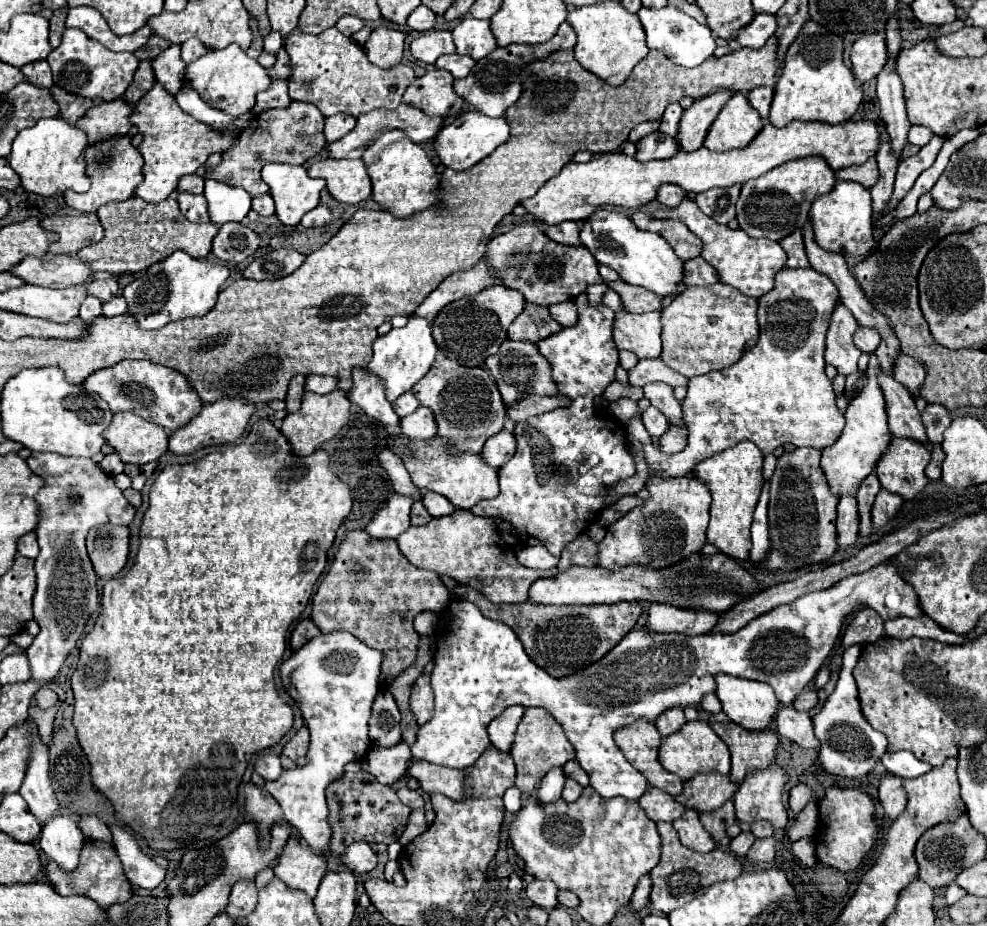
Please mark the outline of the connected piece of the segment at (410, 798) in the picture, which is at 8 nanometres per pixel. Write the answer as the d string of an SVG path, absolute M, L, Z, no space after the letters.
M398 788L398 798L406 804L406 806L410 806L412 810L414 808L424 808L424 800L422 800L422 796L420 796L420 792L418 790L410 790L410 788Z

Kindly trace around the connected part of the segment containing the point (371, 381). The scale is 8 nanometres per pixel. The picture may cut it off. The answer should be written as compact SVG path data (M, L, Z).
M354 368L348 400L360 406L368 416L382 422L392 438L400 436L400 428L398 428L400 418L396 416L392 404L386 400L386 388L378 374L366 372L362 368Z

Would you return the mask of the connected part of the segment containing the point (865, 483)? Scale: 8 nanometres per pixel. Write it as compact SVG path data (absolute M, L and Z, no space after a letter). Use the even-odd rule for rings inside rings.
M872 470L866 480L862 480L858 488L858 506L860 506L860 536L868 536L872 532L872 520L870 520L870 508L874 502L874 496L880 492L880 482L876 478L876 470Z

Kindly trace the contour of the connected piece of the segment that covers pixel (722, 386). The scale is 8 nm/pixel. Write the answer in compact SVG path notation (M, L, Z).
M782 268L774 276L774 290L758 298L758 324L760 340L748 350L736 364L720 370L708 372L704 376L694 376L688 380L688 396L682 402L684 420L692 426L688 434L688 446L677 454L665 454L656 448L641 421L641 411L631 420L627 431L644 446L645 459L650 472L660 472L662 476L682 476L690 474L696 464L710 458L716 452L722 452L742 440L754 442L764 454L770 454L774 448L790 442L794 446L808 448L828 448L832 446L844 430L844 414L836 406L836 394L832 382L824 374L824 338L830 324L830 316L838 306L838 290L826 274L816 272L814 268Z

